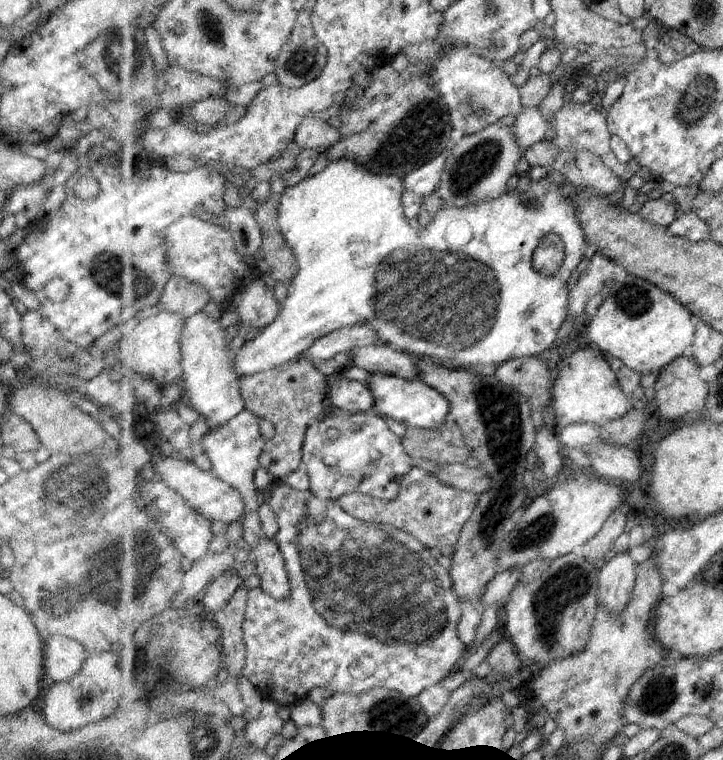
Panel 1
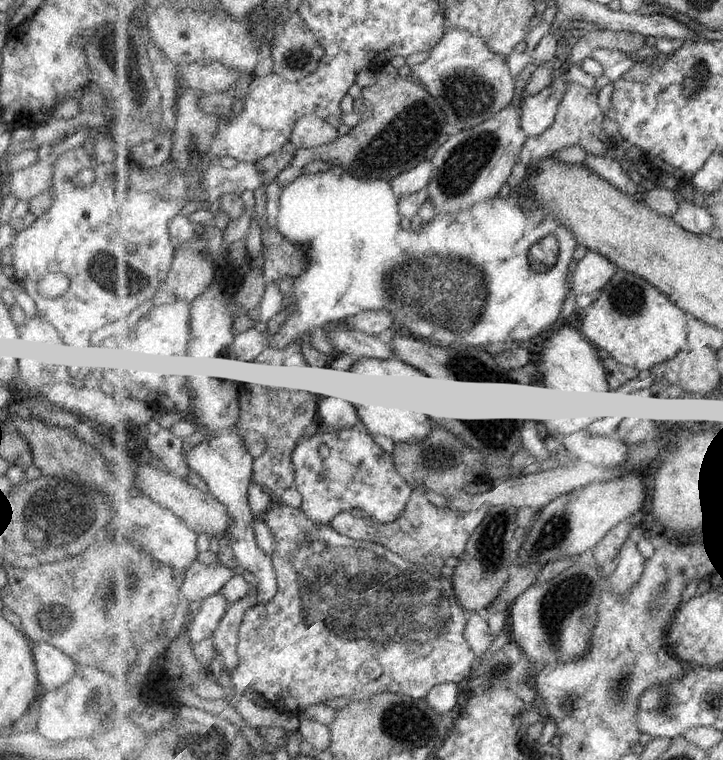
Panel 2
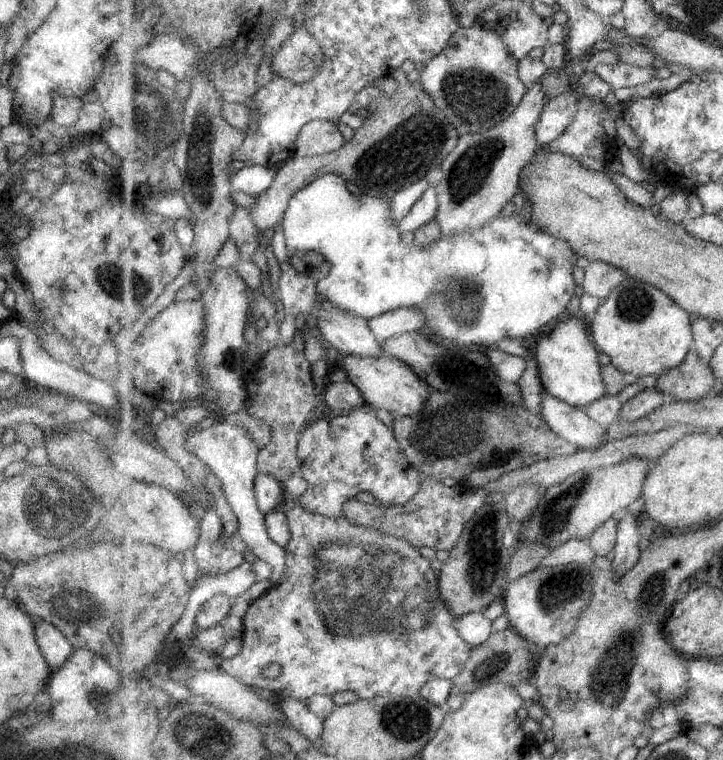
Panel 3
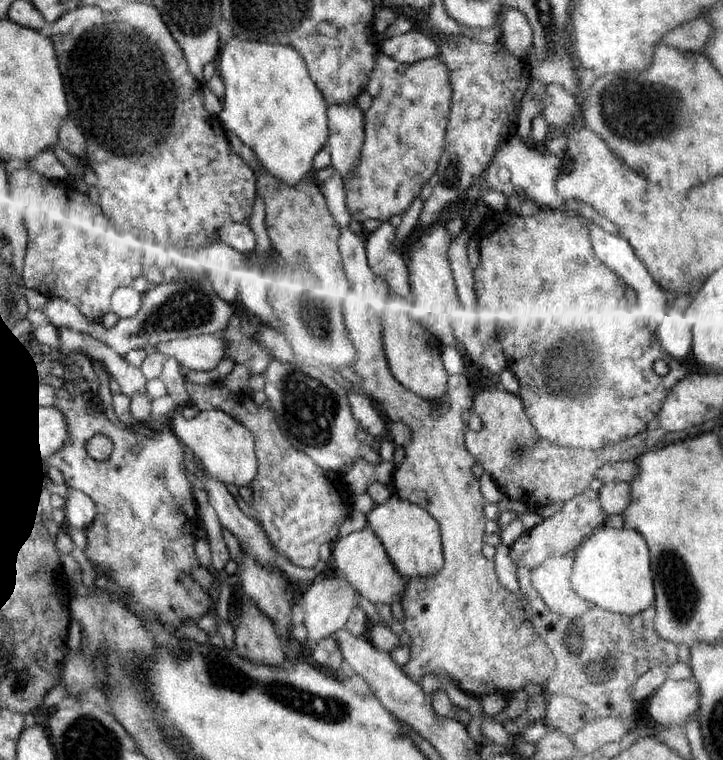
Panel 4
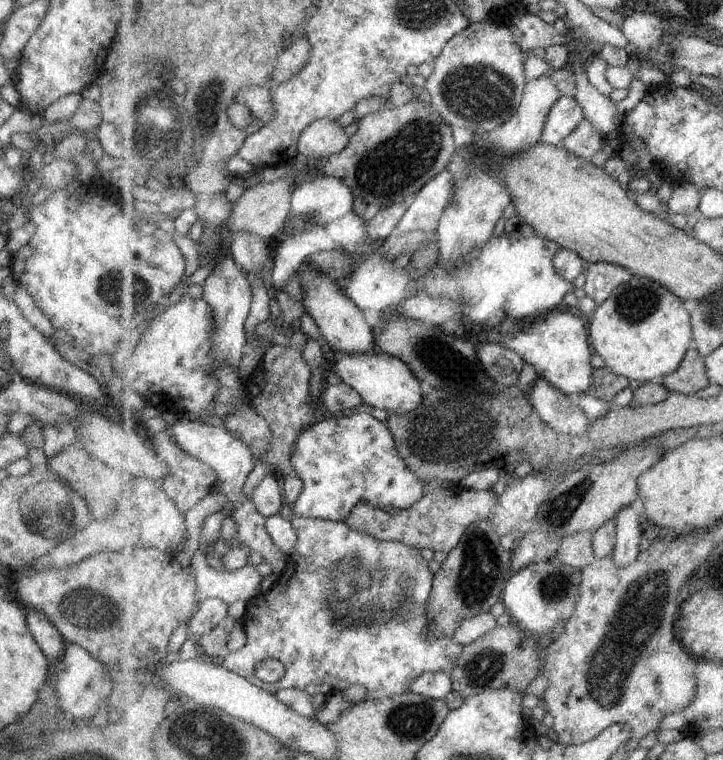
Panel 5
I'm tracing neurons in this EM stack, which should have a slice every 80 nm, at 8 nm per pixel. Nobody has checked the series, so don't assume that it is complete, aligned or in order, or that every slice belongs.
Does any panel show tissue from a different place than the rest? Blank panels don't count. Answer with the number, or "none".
4

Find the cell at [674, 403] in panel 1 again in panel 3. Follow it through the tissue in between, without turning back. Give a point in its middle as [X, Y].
[694, 379]

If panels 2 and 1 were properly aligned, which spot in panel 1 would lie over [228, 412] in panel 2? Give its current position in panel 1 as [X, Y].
[235, 399]

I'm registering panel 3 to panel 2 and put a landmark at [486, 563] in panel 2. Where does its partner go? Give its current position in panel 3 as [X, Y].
[481, 553]

